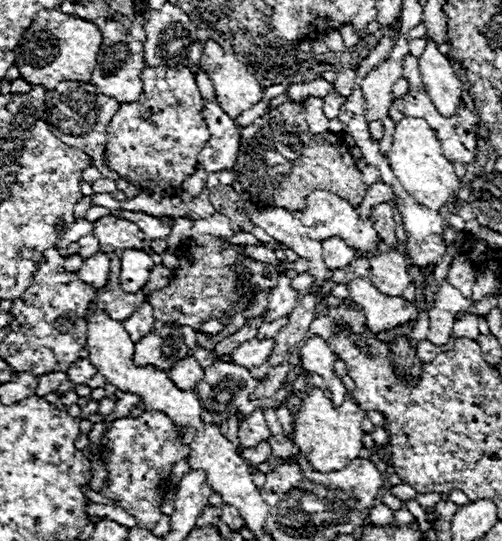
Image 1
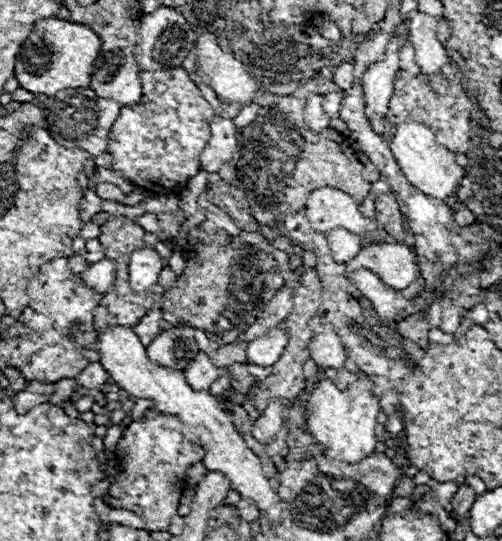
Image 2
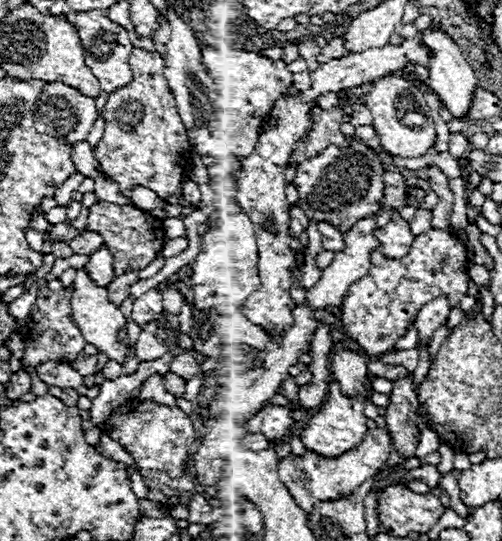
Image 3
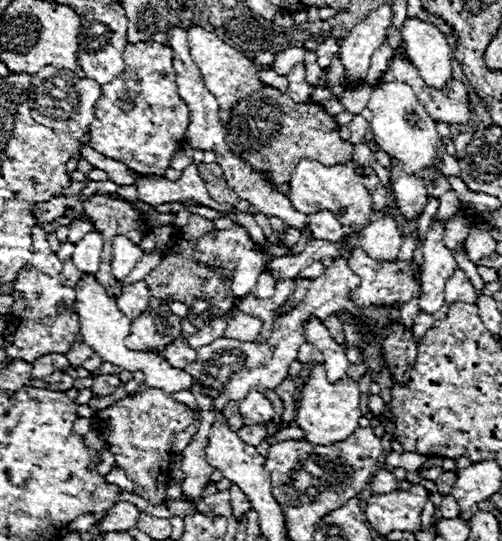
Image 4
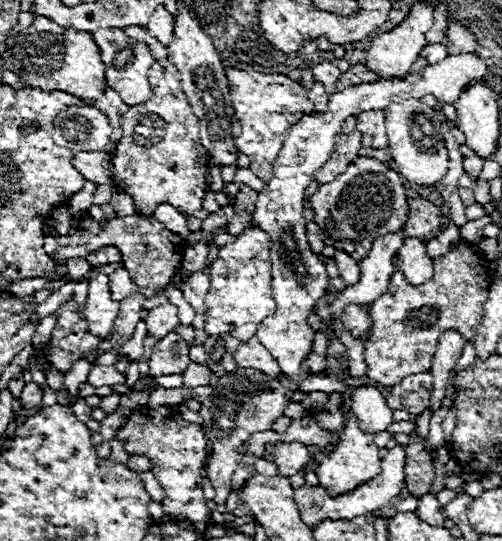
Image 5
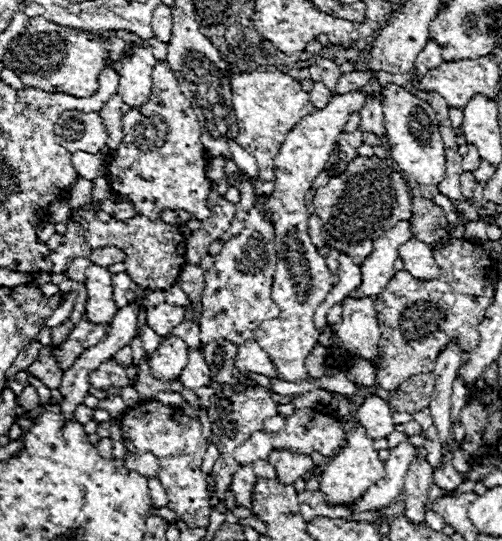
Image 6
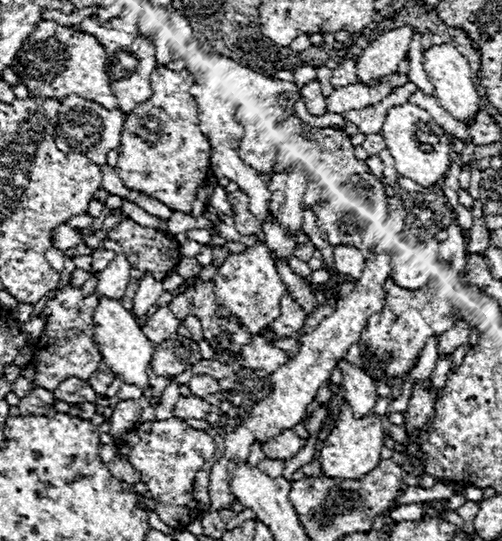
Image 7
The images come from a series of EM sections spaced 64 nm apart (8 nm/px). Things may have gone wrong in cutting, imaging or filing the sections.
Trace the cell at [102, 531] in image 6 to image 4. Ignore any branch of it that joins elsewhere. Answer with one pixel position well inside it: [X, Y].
[22, 475]

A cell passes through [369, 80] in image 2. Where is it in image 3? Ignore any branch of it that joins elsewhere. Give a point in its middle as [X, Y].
[373, 30]

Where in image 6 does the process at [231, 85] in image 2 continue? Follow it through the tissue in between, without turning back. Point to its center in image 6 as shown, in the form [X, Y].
[269, 105]

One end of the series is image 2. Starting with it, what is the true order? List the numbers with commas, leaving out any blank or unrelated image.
2, 1, 4, 7, 3, 5, 6

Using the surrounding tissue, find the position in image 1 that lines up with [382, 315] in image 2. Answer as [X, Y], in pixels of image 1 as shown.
[372, 322]

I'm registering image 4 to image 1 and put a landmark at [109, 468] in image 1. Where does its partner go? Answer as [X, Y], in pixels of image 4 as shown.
[109, 449]

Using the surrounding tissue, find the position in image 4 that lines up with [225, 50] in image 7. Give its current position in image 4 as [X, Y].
[210, 30]

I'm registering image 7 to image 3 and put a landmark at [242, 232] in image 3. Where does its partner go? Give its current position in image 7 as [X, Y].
[263, 260]

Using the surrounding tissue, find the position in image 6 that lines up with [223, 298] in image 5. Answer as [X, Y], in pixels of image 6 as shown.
[223, 298]

